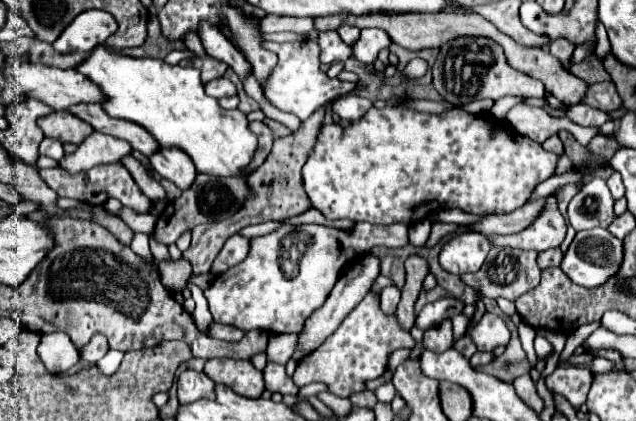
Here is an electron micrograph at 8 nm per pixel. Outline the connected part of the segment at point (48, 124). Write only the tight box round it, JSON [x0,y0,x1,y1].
[37,111,93,145]

